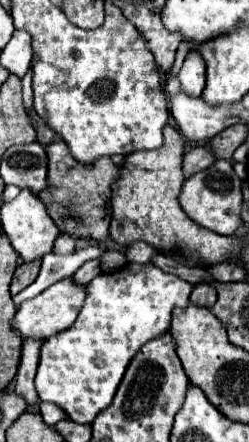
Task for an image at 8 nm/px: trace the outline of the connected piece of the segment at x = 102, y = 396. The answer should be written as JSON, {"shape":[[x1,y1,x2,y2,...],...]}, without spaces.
{"shape":[[128,264,116,272,96,276,86,286,88,294,76,322,68,330,44,340,42,344,40,364,36,374,36,390,40,400,60,406,78,424,92,424,92,420,110,406,116,388,128,368,128,362,148,340,168,332,172,310,176,306,178,308,188,306,194,288,196,284,190,284,180,276,168,274,152,264]]}

